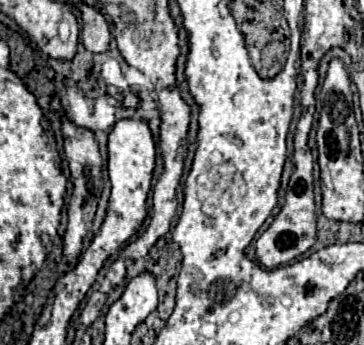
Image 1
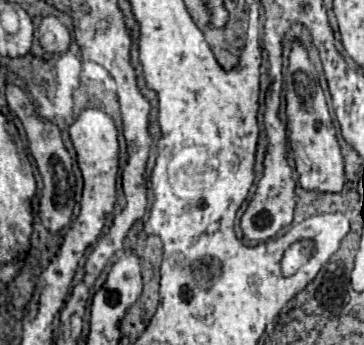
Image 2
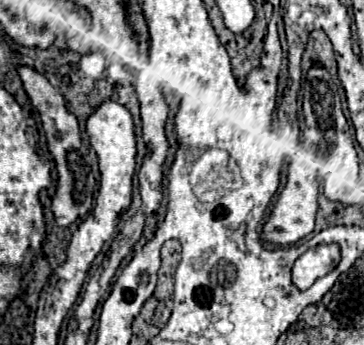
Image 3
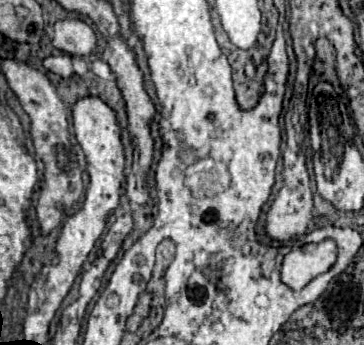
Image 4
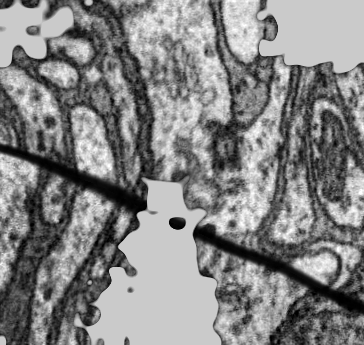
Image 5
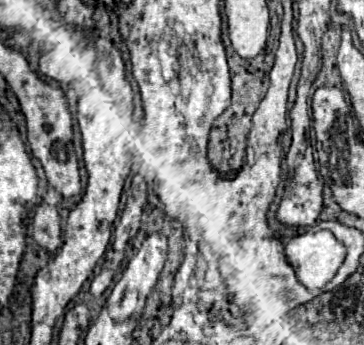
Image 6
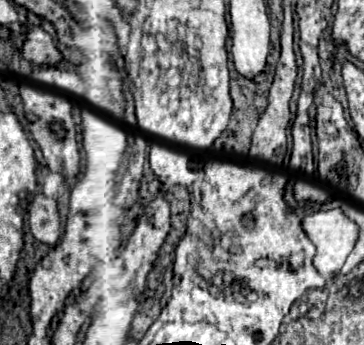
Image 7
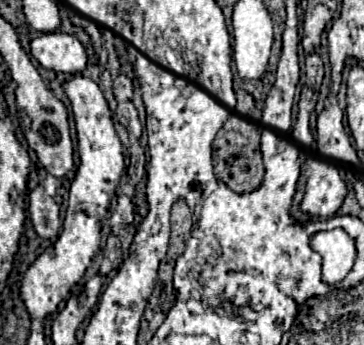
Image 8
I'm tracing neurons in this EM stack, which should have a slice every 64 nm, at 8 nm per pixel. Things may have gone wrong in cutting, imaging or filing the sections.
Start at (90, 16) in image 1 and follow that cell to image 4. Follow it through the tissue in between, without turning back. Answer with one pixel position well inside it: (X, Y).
(73, 37)

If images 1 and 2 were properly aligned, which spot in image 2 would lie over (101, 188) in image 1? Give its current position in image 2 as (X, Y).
(74, 183)

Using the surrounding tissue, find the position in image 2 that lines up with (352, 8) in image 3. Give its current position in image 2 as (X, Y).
(334, 5)

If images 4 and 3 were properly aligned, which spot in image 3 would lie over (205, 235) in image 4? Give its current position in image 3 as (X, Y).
(213, 236)

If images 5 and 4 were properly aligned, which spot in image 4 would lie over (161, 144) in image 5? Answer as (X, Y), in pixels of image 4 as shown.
(164, 132)

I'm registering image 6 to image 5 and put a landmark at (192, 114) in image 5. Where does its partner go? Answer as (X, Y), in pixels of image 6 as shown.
(192, 100)

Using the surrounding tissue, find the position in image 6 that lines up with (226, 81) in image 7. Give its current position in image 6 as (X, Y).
(228, 68)

